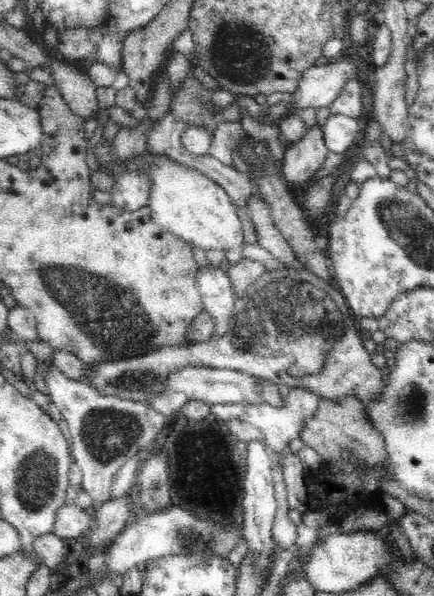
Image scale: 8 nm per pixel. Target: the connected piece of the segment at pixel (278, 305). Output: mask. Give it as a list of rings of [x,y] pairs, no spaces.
[[[281,267],[280,269],[274,269],[262,274],[256,283],[252,284],[248,289],[245,289],[242,297],[238,298],[235,303],[229,329],[220,337],[189,345],[177,346],[176,348],[161,348],[155,352],[148,353],[146,356],[132,357],[131,360],[110,360],[101,364],[92,364],[91,370],[95,371],[95,376],[92,376],[90,381],[84,381],[84,383],[100,390],[103,394],[112,394],[127,400],[140,402],[148,394],[157,393],[158,387],[162,385],[162,379],[164,379],[170,371],[177,370],[178,367],[184,366],[203,366],[206,368],[210,367],[211,369],[232,369],[236,372],[246,373],[254,378],[272,381],[278,386],[285,385],[288,386],[288,388],[308,388],[310,391],[314,392],[314,394],[318,394],[320,398],[337,398],[343,394],[354,394],[357,398],[362,400],[362,402],[367,402],[384,386],[385,371],[374,366],[371,354],[364,348],[363,341],[360,339],[360,333],[358,333],[358,331],[359,329],[356,326],[355,317],[349,312],[343,293],[338,286],[333,282],[324,281],[324,278],[314,276],[308,271],[295,271],[292,268]]]

